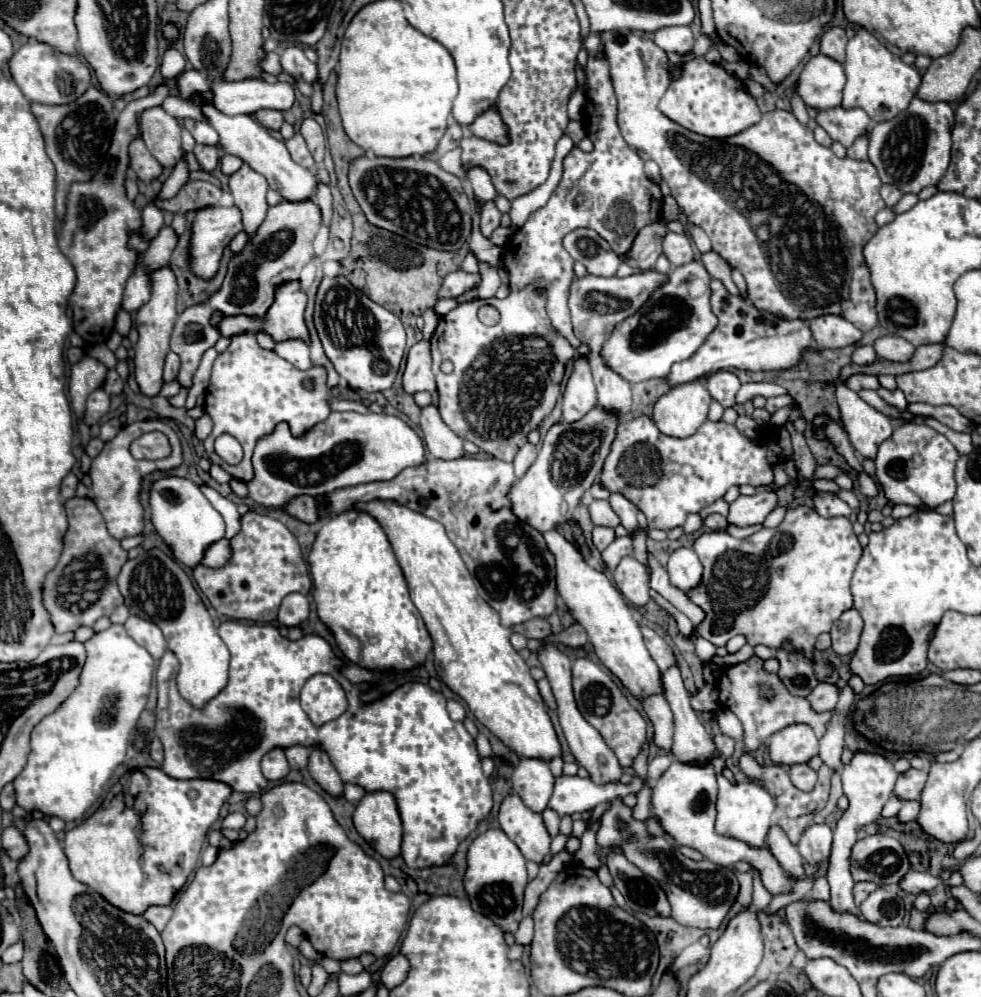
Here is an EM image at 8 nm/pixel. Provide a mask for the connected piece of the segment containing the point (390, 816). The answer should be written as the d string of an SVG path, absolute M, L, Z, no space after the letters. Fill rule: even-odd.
M367 792L353 812L357 832L383 856L395 858L401 850L401 816L391 792Z

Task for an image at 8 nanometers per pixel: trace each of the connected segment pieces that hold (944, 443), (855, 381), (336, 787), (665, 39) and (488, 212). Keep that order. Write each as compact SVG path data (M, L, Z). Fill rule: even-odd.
M905 424L897 428L891 438L887 438L879 446L879 454L875 458L877 480L885 492L885 496L893 504L911 504L935 508L955 496L955 480L953 468L959 458L955 446L939 432L925 424Z
M855 374L855 376L851 376L851 380L847 380L845 384L847 384L851 390L855 390L855 392L859 392L861 388L871 388L871 390L879 390L879 388L881 388L877 376L869 376L869 374Z
M311 746L307 770L313 776L313 780L323 790L327 790L331 796L341 796L343 794L343 780L339 778L339 772L331 764L331 760L329 760L329 756L327 756L327 752L323 748Z
M667 26L655 32L653 42L665 52L685 54L693 48L693 32L689 26Z
M487 202L481 210L481 234L489 238L491 232L499 226L499 220L501 220L501 212L495 208L493 202Z

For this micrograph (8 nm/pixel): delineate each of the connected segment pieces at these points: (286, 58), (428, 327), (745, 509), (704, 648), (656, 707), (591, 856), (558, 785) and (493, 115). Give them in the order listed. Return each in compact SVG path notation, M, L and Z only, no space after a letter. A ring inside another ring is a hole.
M289 46L281 52L281 68L287 74L291 74L295 78L303 78L309 84L313 84L317 80L317 66L305 58L305 54L299 46Z
M429 308L429 310L423 314L423 320L425 320L425 326L423 326L423 340L429 340L429 338L433 336L433 332L435 332L437 322L439 322L439 314L437 314L433 308Z
M761 490L753 496L739 496L733 504L729 504L727 520L735 526L751 526L761 524L771 510L777 508L775 490Z
M697 636L693 644L695 644L695 652L697 652L699 660L701 660L703 664L707 664L707 662L711 660L711 656L715 654L715 646L713 646L709 640L705 640L703 636Z
M651 694L647 698L641 698L641 706L655 726L653 732L655 744L663 750L669 750L673 742L673 716L667 700L661 694Z
M595 820L589 830L581 836L581 848L575 854L575 862L579 862L585 868L593 868L597 870L601 866L601 860L597 856L597 842L595 842L595 834L599 830L599 820Z
M561 776L555 780L555 790L549 800L549 808L555 810L561 818L573 812L589 812L597 804L613 798L625 798L627 794L639 794L645 782L639 776L633 776L629 784L623 782L605 782L595 784L591 778L579 776Z
M495 108L481 112L475 118L475 122L471 122L467 128L473 136L485 138L485 140L491 140L491 142L497 142L497 144L507 142L507 128L505 128L505 124L503 124L503 120L501 120L501 116L497 114Z

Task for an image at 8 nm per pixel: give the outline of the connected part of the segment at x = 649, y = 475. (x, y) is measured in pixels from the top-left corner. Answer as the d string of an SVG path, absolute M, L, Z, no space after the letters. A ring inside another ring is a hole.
M639 416L633 420L619 422L617 436L611 444L611 452L603 464L601 482L607 490L621 492L625 498L629 498L647 516L649 528L671 530L671 528L683 526L685 518L689 514L697 514L703 506L719 500L731 486L741 486L741 484L771 486L773 484L773 466L781 460L781 454L783 454L783 450L781 450L779 442L751 440L751 438L743 436L733 424L727 424L723 420L719 420L719 422L707 420L693 436L671 438L671 436L661 434L649 416ZM655 452L659 456L659 474L655 470L655 466L657 466Z

